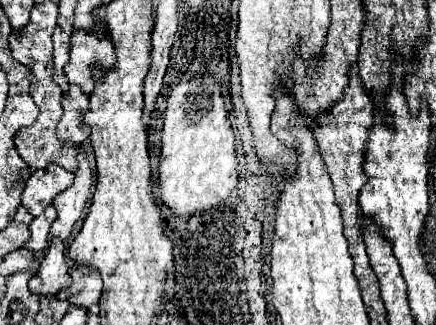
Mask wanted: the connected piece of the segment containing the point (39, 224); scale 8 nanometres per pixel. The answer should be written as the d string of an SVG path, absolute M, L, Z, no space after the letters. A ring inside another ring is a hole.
M52 205L42 215L34 217L32 223L30 223L30 239L22 247L30 249L30 251L46 249L46 245L48 245L48 231L50 231L50 227L54 223L54 217L56 217L56 209Z

